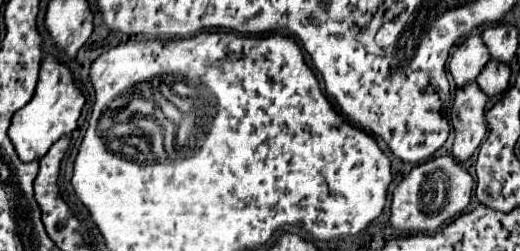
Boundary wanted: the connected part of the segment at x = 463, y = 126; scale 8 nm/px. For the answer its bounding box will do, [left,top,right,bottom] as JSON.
[450,82,486,162]

